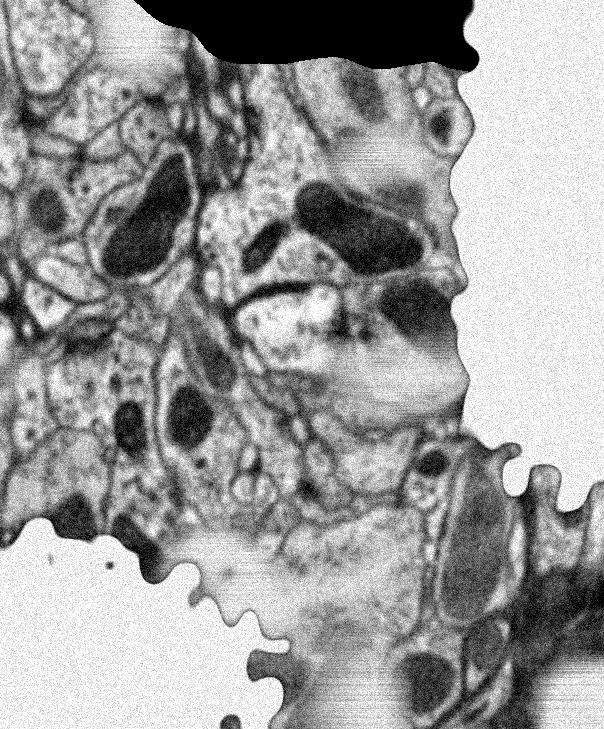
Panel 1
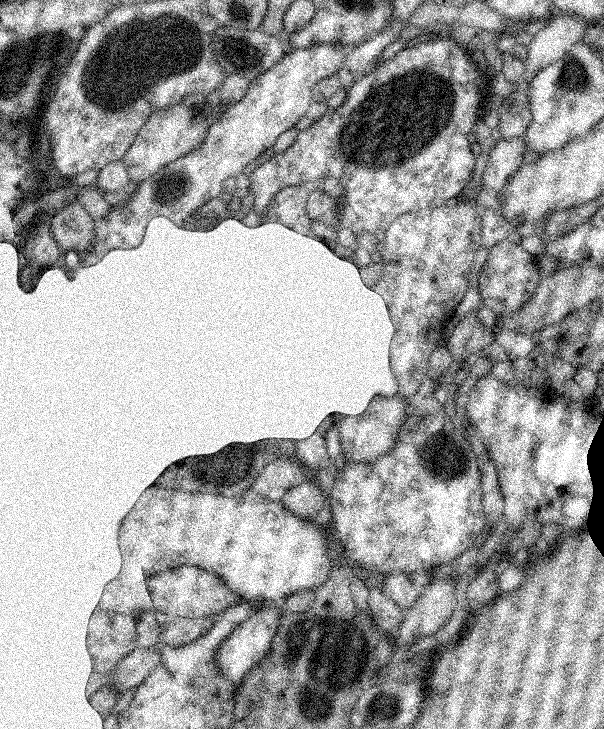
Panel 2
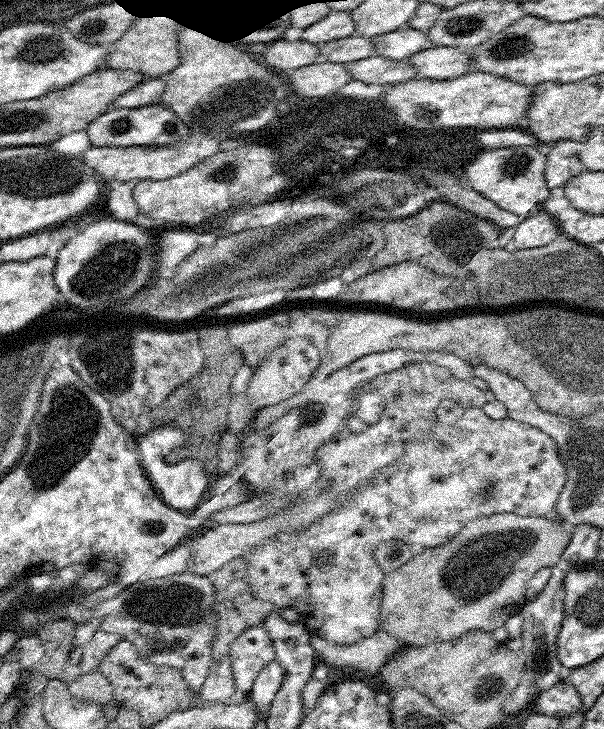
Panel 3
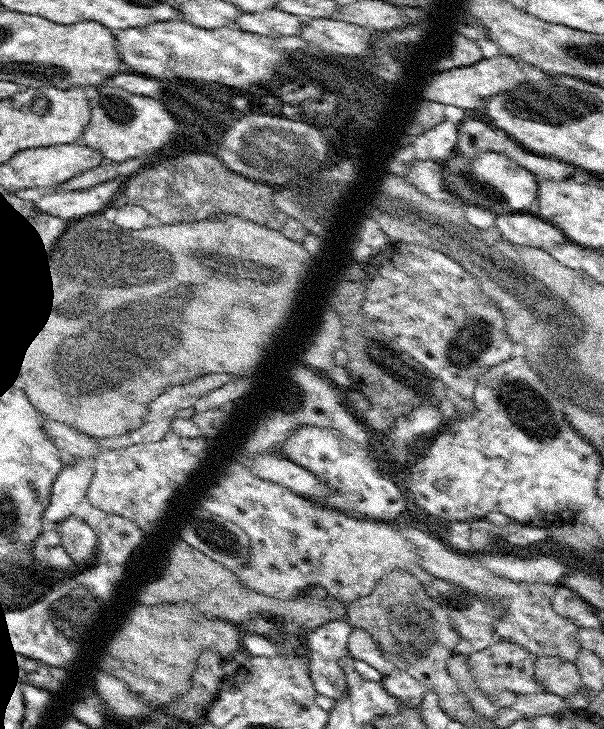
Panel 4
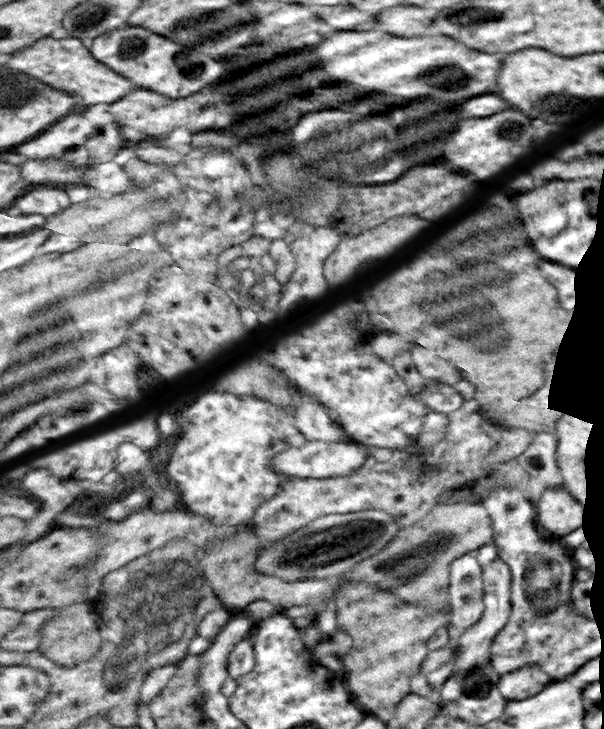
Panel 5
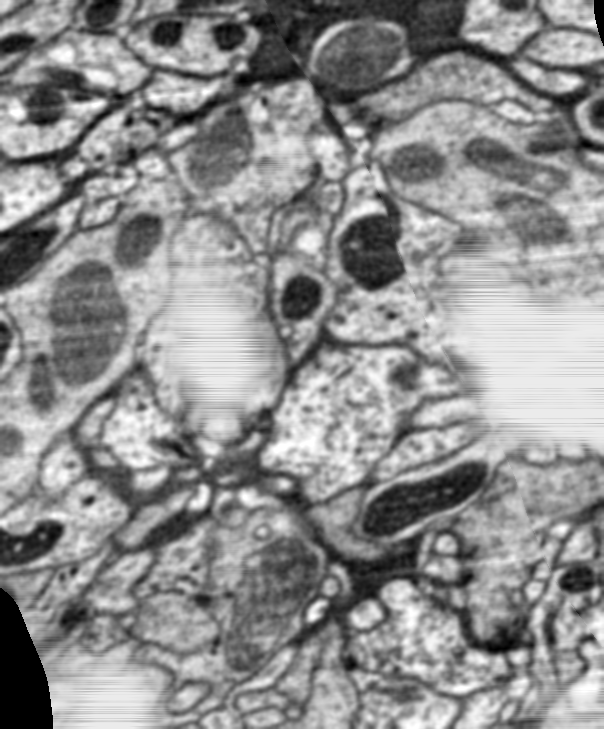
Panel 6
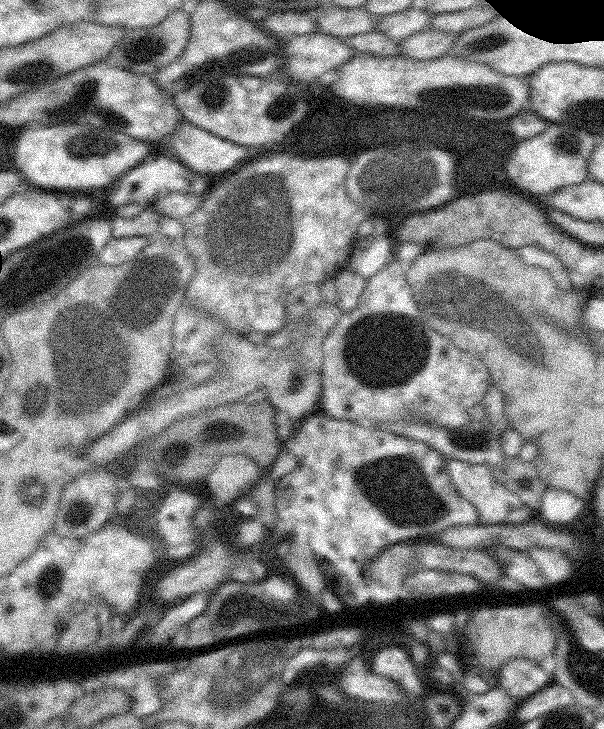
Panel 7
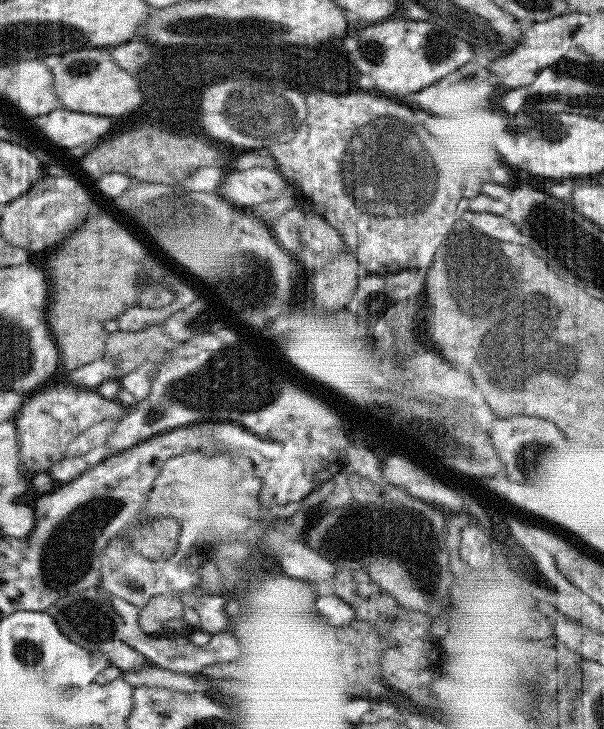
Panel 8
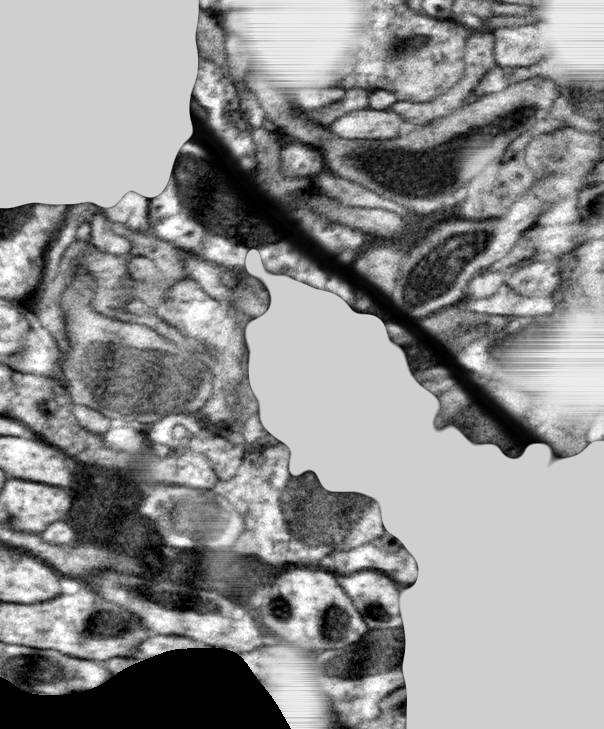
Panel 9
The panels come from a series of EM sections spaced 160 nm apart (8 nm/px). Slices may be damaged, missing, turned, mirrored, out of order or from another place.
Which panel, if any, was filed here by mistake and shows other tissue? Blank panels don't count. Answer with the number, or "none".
2

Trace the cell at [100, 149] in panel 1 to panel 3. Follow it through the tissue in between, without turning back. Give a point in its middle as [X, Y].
[96, 687]

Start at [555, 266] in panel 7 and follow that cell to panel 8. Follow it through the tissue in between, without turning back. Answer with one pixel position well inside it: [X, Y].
[111, 186]

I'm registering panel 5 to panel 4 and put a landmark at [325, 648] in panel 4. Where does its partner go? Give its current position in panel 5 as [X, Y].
[241, 636]

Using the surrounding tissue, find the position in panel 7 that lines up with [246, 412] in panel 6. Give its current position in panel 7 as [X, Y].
[229, 484]

